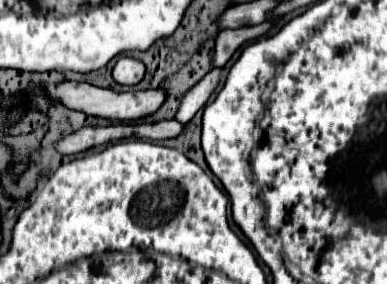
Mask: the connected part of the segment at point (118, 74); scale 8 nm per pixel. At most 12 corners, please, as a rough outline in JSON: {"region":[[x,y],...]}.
{"region":[[122,57],[114,65],[114,81],[136,85],[146,67],[132,57]]}

